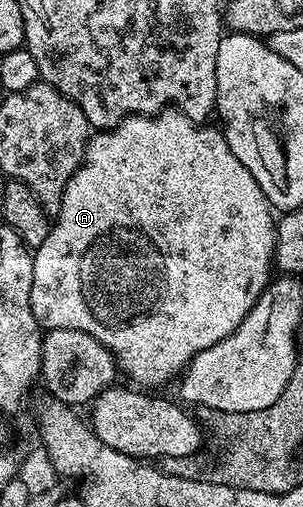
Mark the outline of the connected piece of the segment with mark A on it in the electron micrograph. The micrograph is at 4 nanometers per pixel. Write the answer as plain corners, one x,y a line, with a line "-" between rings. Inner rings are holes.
167,108
167,109
165,109
165,110
163,110
163,111
161,111
161,112
159,112
159,113
157,113
157,114
155,114
155,115
153,115
153,116
151,116
151,115
149,115
149,114
131,114
131,115
130,115
130,117
129,117
129,118
125,118
125,120
124,120
124,121
123,121
123,122
121,122
121,124
119,124
119,126
114,126
114,127
113,127
113,128
111,128
111,129
110,129
110,130
99,130
99,131
97,131
97,133
95,133
95,134
94,134
94,135
93,135
93,137
91,137
91,139
90,139
90,143
89,143
89,144
88,144
88,145
87,145
87,146
86,146
86,157
85,157
85,158
83,158
83,160
82,160
82,163
81,163
81,164
80,164
80,168
79,168
79,169
78,169
78,171
76,171
76,172
75,172
75,173
74,173
74,174
73,174
73,175
72,175
72,177
70,177
70,179
69,179
69,180
68,180
68,184
67,184
67,185
66,185
66,187
65,187
65,188
64,188
64,192
63,192
63,193
62,193
62,203
61,203
61,204
60,204
60,208
59,208
59,209
58,209
58,212
57,212
57,215
56,215
56,221
55,221
55,222
54,222
54,223
53,223
53,225
51,225
51,227
50,227
50,231
49,231
49,232
48,232
48,236
47,236
47,237
46,237
46,239
45,239
45,240
44,240
44,244
40,244
40,245
39,245
39,246
37,246
37,247
36,247
36,249
35,249
35,250
34,250
34,251
33,251
33,255
34,255
34,267
33,267
33,268
32,268
32,276
33,276
33,277
34,277
34,283
33,283
33,284
32,284
32,292
31,292
31,293
30,293
30,303
31,303
31,304
32,304
32,312
33,312
33,313
34,313
34,315
35,315
35,316
36,316
36,320
37,320
37,321
38,321
38,325
39,325
39,326
41,326
41,327
43,327
43,328
45,328
45,329
46,329
46,330
55,330
55,329
56,329
56,328
72,328
72,329
73,329
73,330
79,330
79,331
80,331
80,332
88,332
88,336
92,336
92,337
93,337
93,338
95,338
95,339
96,339
96,340
100,340
100,344
104,344
104,348
108,348
108,352
109,352
109,353
110,353
110,354
113,354
113,355
114,355
114,360
115,360
115,362
117,362
117,364
118,364
118,368
119,368
119,371
121,371
121,373
122,373
122,374
123,374
123,375
125,375
125,374
127,374
127,376
128,376
128,377
130,377
130,378
131,378
131,380
132,380
132,381
134,381
134,382
131,382
131,383
134,383
134,384
137,384
137,385
138,385
138,386
139,386
139,387
142,387
142,388
158,388
158,387
154,387
154,386
162,386
162,385
164,385
164,384
165,384
165,382
170,382
170,381
171,381
171,382
170,382
170,383
173,383
173,382
174,382
174,381
175,381
175,379
177,379
177,378
178,378
178,377
179,377
179,375
181,375
181,374
182,374
182,373
183,373
183,371
185,371
185,369
186,369
186,367
187,367
187,366
189,366
189,364
190,364
190,362
191,362
191,361
192,361
192,360
193,360
193,358
195,358
195,356
196,356
196,355
197,355
197,354
199,354
199,353
200,353
200,352
204,352
204,348
212,348
212,344
216,344
216,343
217,343
217,342
219,342
219,341
220,341
220,340
224,340
224,336
228,336
228,335
229,335
229,334
230,334
230,333
231,333
231,332
232,332
232,331
233,331
233,330
234,330
234,329
236,329
236,327
237,327
237,326
238,326
238,325
240,325
240,323
242,323
242,321
243,321
243,320
244,320
244,316
248,316
248,312
249,312
249,311
250,311
250,310
251,310
251,309
252,309
252,307
253,307
253,306
254,306
254,305
255,305
255,304
256,304
256,300
257,300
257,299
258,299
258,297
259,297
259,296
261,296
261,295
262,295
262,294
263,294
263,292
265,292
265,290
266,290
266,287
267,287
267,285
268,285
268,283
269,283
269,282
270,282
270,281
271,281
271,278
272,278
272,273
271,273
271,274
270,274
270,266
271,266
271,270
272,270
272,263
273,263
273,262
274,262
274,261
275,261
275,256
274,256
274,248
275,248
275,244
274,244
274,235
275,235
275,233
276,233
276,214
275,214
275,211
274,211
274,210
273,210
273,209
272,209
272,207
271,207
271,205
270,205
270,202
269,202
269,200
267,200
267,199
266,199
266,197
265,197
265,196
264,196
264,192
260,192
260,184
256,184
256,180
255,180
255,179
254,179
254,177
252,177
252,172
248,172
248,168
244,168
244,164
240,164
240,160
236,160
236,155
235,155
235,154
234,154
234,153
233,153
233,152
232,152
232,148
228,148
228,140
227,140
227,139
226,139
226,135
225,135
225,133
223,133
223,131
222,131
222,130
221,130
221,129
218,129
218,128
215,128
215,130
213,130
213,128
212,128
212,127
210,127
210,124
199,124
199,123
196,123
196,122
194,122
194,121
193,121
193,120
192,120
192,119
190,119
190,118
189,118
189,117
188,117
188,116
184,116
184,115
183,115
183,114
182,114
182,111
181,111
181,110
179,110
179,109
177,109
177,108

